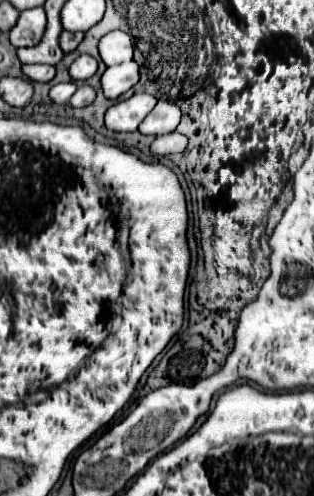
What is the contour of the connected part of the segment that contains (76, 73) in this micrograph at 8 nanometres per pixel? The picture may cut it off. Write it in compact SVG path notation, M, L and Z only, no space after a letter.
M89 54L79 56L79 58L71 64L71 68L69 68L69 74L71 74L71 78L73 78L75 82L77 82L77 80L87 80L87 78L91 78L95 72L97 72L97 60L95 60L93 56L89 56Z

